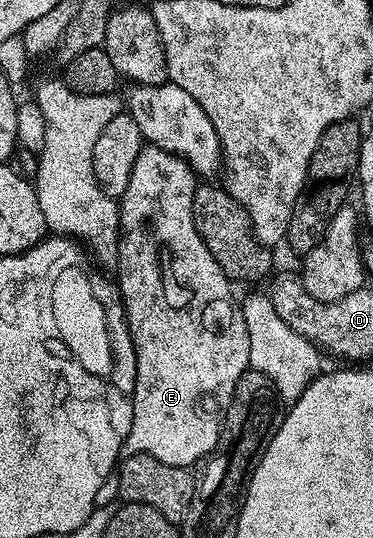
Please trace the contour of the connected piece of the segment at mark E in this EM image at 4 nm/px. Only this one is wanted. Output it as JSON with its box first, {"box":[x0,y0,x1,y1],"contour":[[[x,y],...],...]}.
{"box":[117,144,249,469],"contour":[[[147,144],[133,162],[133,174],[129,174],[129,186],[125,186],[125,194],[118,197],[119,205],[119,262],[117,287],[123,298],[123,311],[127,329],[131,331],[131,341],[135,347],[135,393],[133,394],[133,426],[129,426],[129,434],[123,439],[122,455],[152,456],[157,462],[165,462],[165,466],[177,466],[190,469],[199,459],[210,457],[219,445],[219,435],[223,432],[223,417],[233,398],[233,390],[243,372],[249,368],[249,330],[245,330],[245,318],[242,307],[237,303],[237,296],[231,293],[232,281],[217,266],[217,258],[209,254],[209,246],[201,238],[195,225],[195,190],[197,177],[182,156],[175,156],[155,144]]]}

